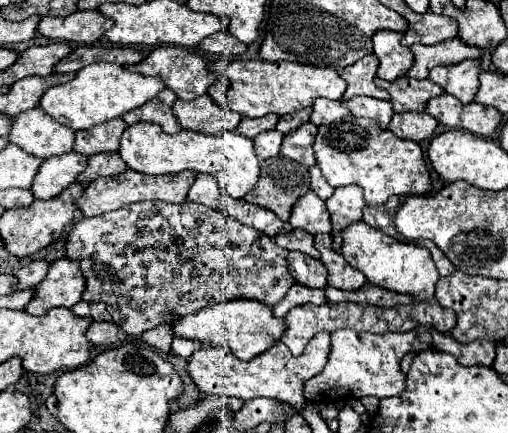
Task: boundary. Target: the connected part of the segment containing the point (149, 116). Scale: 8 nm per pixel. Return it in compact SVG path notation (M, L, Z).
M163 88L155 100L149 100L147 104L139 106L137 110L131 110L127 114L123 114L121 118L127 122L127 124L135 124L139 120L145 120L145 122L155 122L159 124L167 134L173 134L173 132L179 132L181 126L179 122L173 118L173 104L175 104L177 96L169 90L169 88Z

